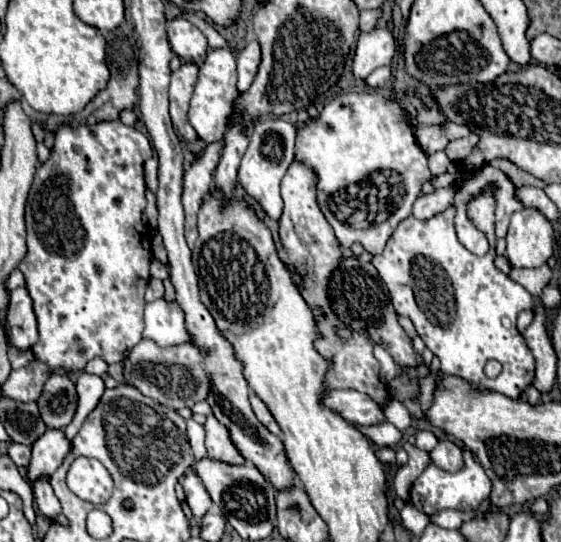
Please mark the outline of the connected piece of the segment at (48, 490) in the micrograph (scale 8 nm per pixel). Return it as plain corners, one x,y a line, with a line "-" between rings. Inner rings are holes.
40,476
32,482
32,488
34,488
34,498
38,502
38,508
44,516
50,516
54,518
56,514
60,514
60,502
58,498
54,496
54,490
50,486
50,478
48,476

